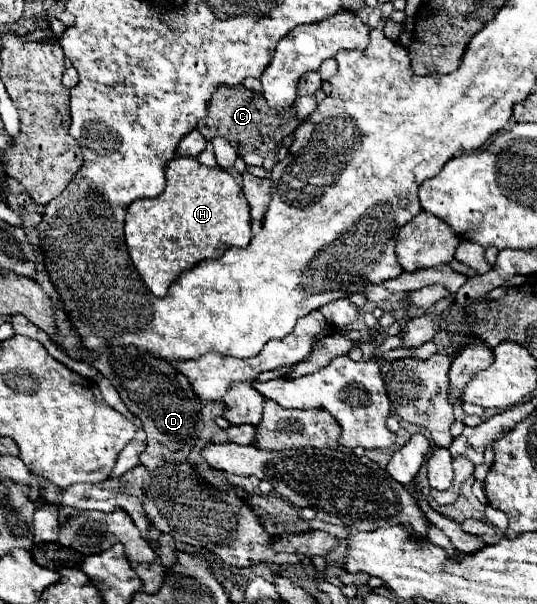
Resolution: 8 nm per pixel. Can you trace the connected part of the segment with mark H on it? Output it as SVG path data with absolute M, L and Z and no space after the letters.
M175 157L165 167L167 187L155 199L137 199L129 205L125 217L125 241L129 257L139 271L145 285L157 297L165 297L167 287L187 269L197 265L203 259L217 259L225 253L227 247L247 247L251 241L251 215L249 203L241 191L237 179L221 169L209 169L201 165L195 157Z

